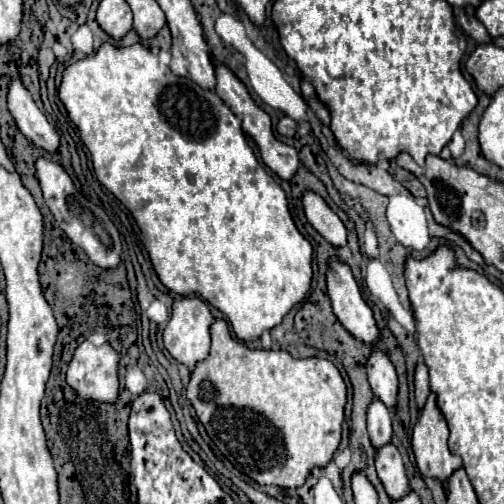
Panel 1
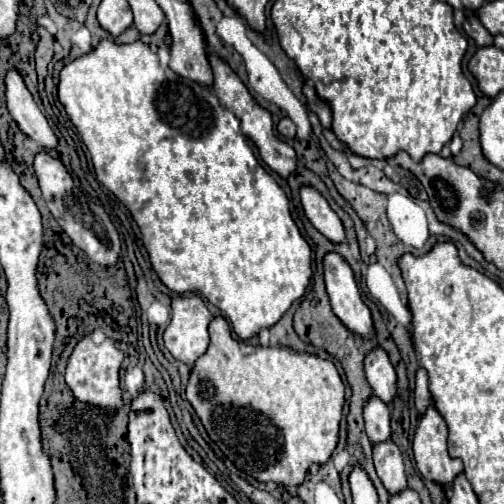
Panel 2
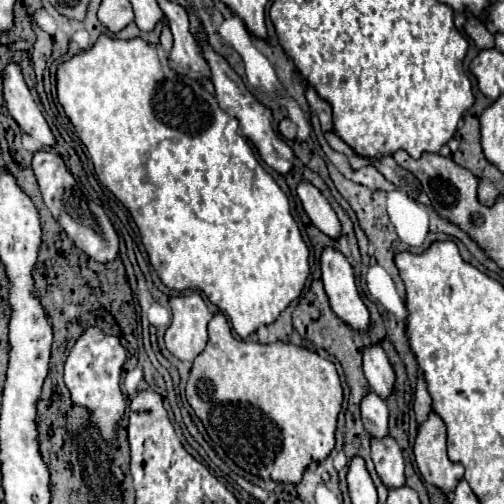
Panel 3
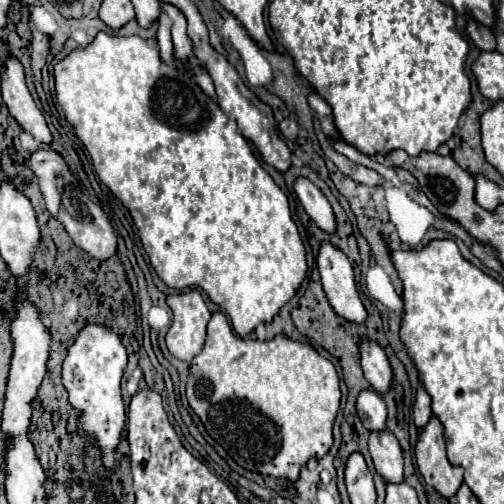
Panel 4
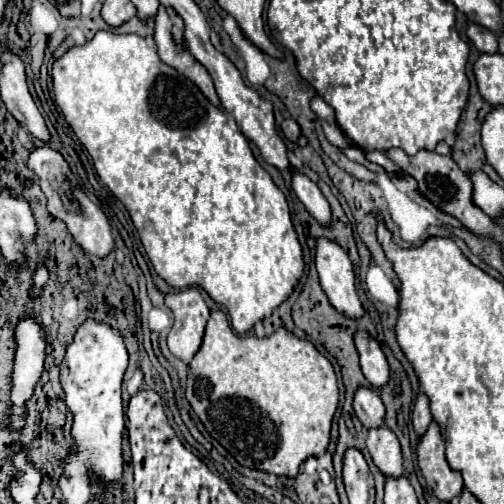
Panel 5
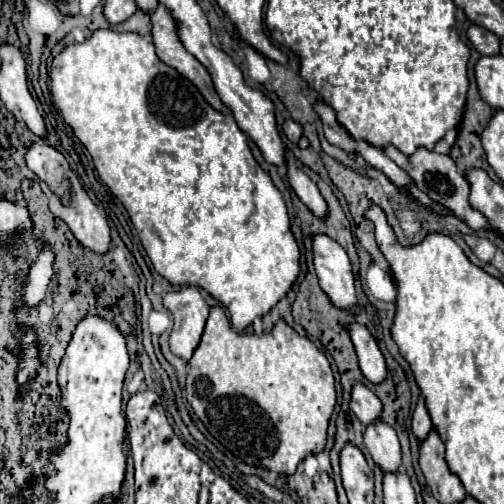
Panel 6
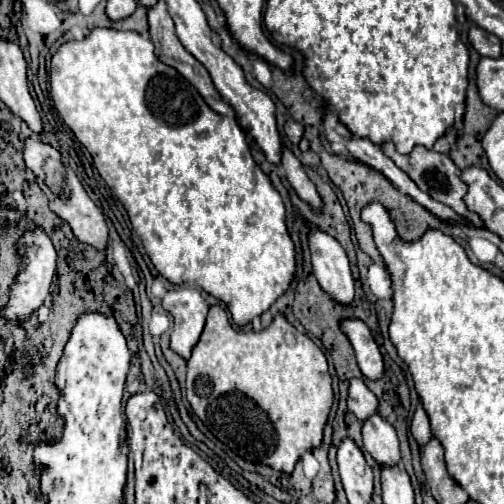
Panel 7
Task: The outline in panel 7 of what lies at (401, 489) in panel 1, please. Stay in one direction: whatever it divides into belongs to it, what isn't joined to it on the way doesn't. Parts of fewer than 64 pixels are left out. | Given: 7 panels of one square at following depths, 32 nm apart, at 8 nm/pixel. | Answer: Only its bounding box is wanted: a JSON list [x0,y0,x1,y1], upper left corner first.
[362,414,400,464]

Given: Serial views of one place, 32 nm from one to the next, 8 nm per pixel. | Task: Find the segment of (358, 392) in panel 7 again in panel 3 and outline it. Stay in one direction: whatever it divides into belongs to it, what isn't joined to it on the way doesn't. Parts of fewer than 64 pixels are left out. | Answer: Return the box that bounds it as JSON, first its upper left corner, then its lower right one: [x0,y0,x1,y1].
[360,392,388,436]

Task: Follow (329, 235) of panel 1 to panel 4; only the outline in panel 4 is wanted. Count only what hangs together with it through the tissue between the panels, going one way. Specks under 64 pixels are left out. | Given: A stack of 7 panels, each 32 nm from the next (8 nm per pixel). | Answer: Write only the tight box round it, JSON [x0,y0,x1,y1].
[294,178,336,232]

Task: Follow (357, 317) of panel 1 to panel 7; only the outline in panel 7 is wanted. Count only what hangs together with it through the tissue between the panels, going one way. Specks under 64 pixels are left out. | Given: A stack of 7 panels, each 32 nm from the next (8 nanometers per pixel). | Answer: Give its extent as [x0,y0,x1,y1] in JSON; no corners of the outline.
[308,224,354,304]

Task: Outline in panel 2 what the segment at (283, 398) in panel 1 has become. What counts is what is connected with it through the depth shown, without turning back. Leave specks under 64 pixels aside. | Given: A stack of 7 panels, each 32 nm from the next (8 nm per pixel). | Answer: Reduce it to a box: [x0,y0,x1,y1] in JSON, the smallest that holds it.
[186,316,344,486]

